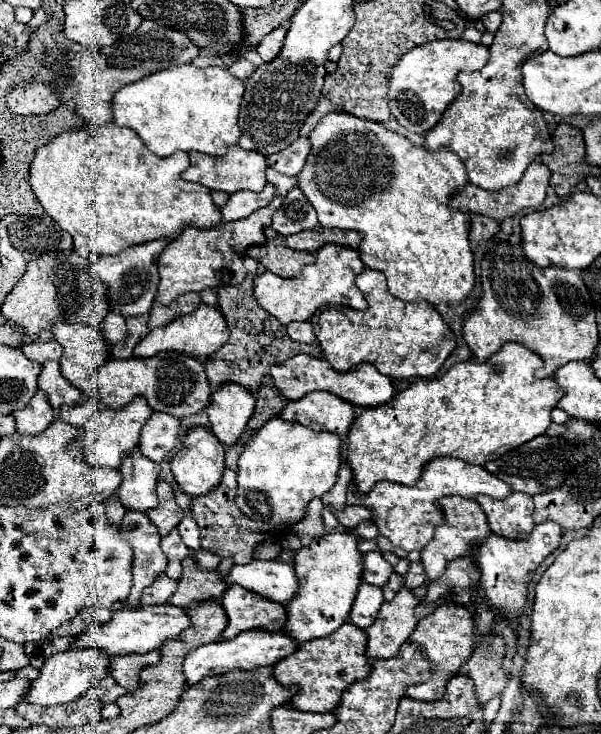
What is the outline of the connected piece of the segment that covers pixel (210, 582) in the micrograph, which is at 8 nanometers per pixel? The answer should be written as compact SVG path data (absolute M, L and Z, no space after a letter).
M187 557L183 561L183 575L179 579L179 589L169 599L175 607L189 607L197 601L219 599L227 589L227 581L221 577L219 569L201 569L195 557Z

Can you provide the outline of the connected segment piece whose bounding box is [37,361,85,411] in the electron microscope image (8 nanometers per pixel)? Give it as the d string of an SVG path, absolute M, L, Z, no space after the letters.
M45 361L43 363L43 369L41 369L41 375L39 375L39 381L37 381L39 389L47 393L47 401L51 403L53 411L59 411L59 407L63 403L67 405L73 405L73 403L79 403L83 401L83 393L73 387L59 371L59 363L55 361Z

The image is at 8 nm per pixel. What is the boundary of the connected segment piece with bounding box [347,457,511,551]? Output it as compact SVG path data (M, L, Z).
M435 457L433 461L429 461L427 467L423 467L423 473L415 485L379 481L369 493L359 493L355 491L351 481L347 491L347 505L363 505L371 509L373 523L377 525L379 535L385 535L395 547L401 547L405 551L421 551L431 541L435 527L443 523L443 513L437 507L439 497L459 495L465 499L475 499L477 495L487 495L493 499L503 499L509 493L511 489L507 483L489 475L479 465L469 465L455 457Z

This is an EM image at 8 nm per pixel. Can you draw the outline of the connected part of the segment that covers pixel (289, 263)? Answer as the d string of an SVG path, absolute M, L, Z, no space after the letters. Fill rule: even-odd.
M271 239L265 245L249 247L247 253L279 277L297 277L303 265L315 263L315 255L305 251L291 251L289 247L283 247L281 239Z

